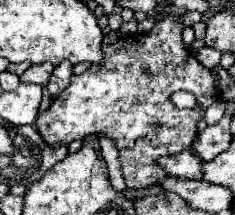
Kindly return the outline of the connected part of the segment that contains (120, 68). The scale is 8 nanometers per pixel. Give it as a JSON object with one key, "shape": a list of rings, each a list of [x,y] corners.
{"shape":[[[167,17],[149,33],[135,33],[105,45],[103,65],[91,65],[85,73],[73,75],[67,91],[59,93],[47,111],[39,111],[35,127],[43,141],[59,147],[89,135],[103,135],[119,149],[127,189],[143,189],[165,179],[167,175],[157,165],[157,159],[187,149],[197,135],[197,121],[203,115],[195,109],[177,109],[169,99],[171,93],[189,91],[203,109],[217,99],[211,71],[185,49],[181,31],[177,17]]]}

